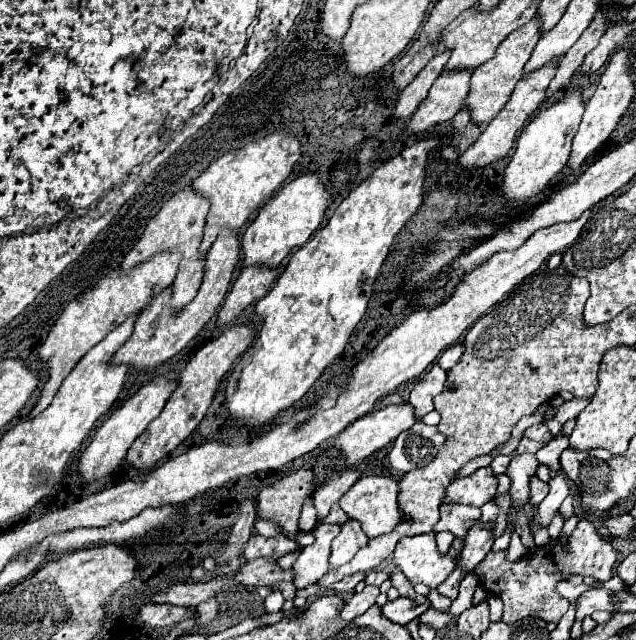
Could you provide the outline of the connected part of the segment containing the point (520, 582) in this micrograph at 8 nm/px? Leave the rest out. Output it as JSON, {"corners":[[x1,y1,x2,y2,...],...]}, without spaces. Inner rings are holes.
{"corners":[[579,520,569,538,559,536,557,540,549,540,549,544,533,548,517,562,509,562,505,556,505,550,489,552,481,560,481,564,475,566,473,572,479,576,479,582,487,592,493,592,503,600,503,620,507,624,515,624,517,620,523,620,531,614,537,614,547,622,559,622,559,618,567,612,569,602,557,594,557,582,569,580,575,574,583,578,591,576,599,582,605,582,613,578,613,568,617,559,611,542,601,538,597,528,589,520]]}

